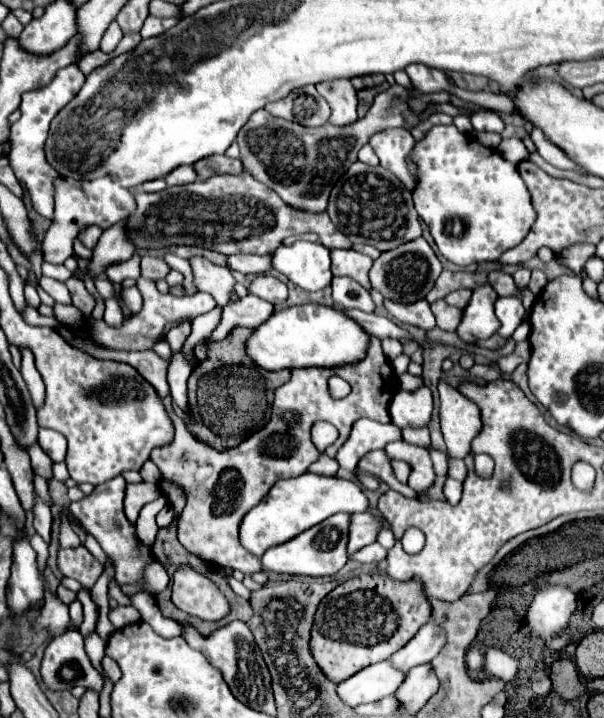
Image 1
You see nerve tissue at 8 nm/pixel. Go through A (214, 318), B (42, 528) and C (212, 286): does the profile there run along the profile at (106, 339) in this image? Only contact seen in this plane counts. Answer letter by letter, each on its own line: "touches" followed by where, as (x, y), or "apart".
A: touches (202, 314)
B: apart
C: touches (210, 295)

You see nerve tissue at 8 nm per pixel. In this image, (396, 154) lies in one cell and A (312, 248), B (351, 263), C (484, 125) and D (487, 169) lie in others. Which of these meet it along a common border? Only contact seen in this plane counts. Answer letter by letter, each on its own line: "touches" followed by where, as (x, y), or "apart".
A: apart
B: apart
C: apart
D: touches (415, 184)

